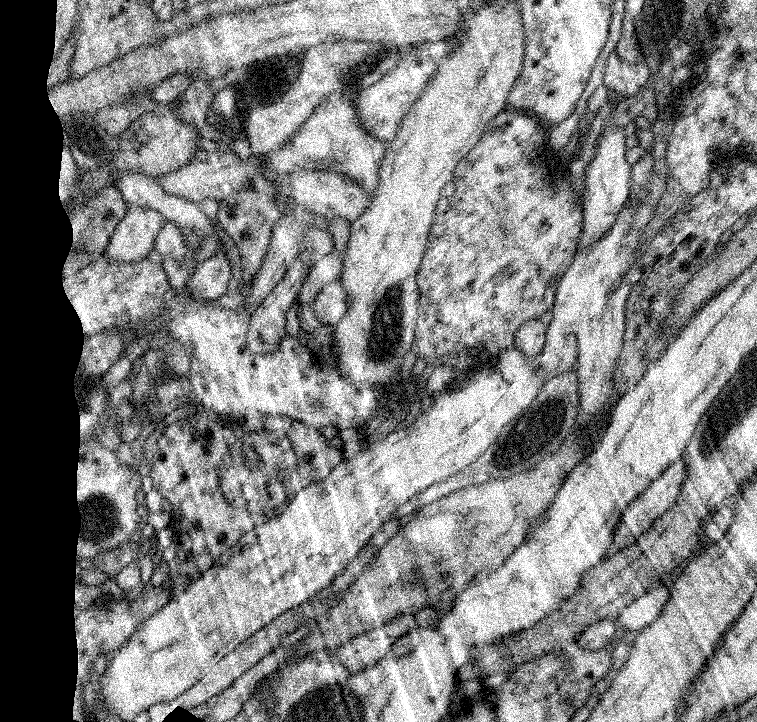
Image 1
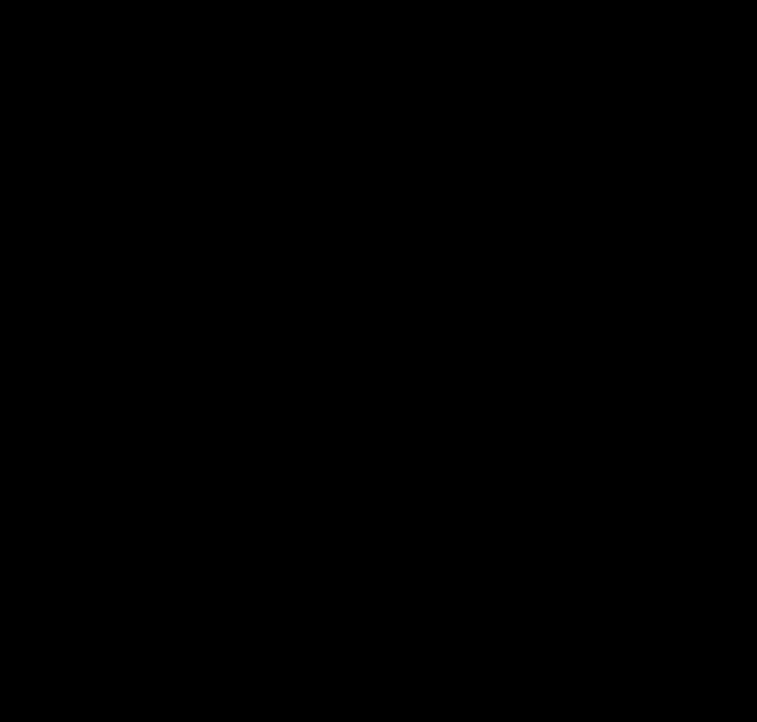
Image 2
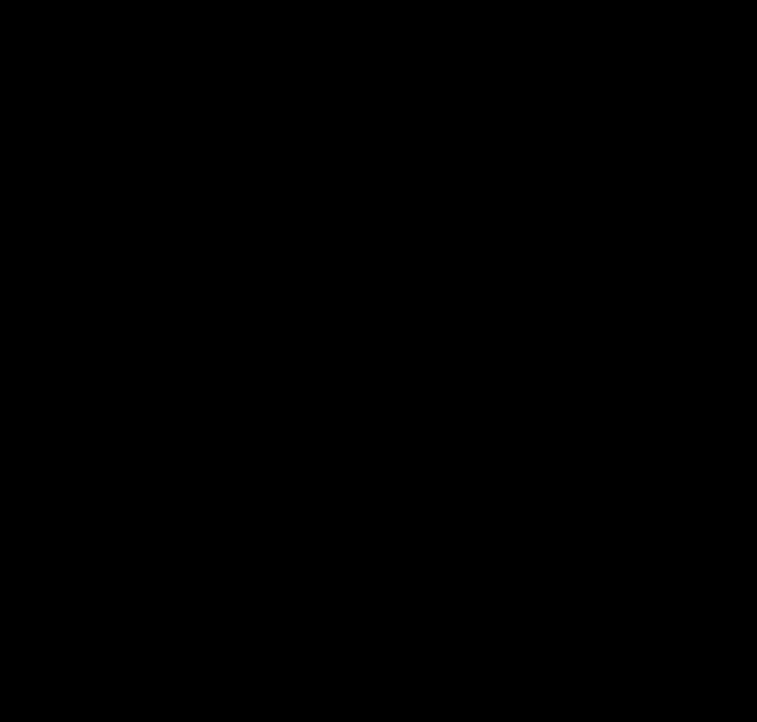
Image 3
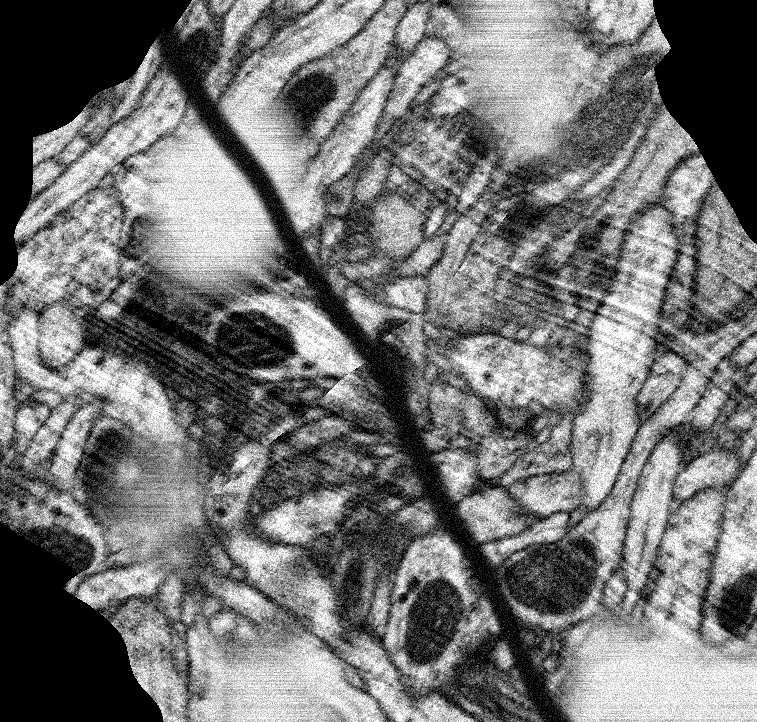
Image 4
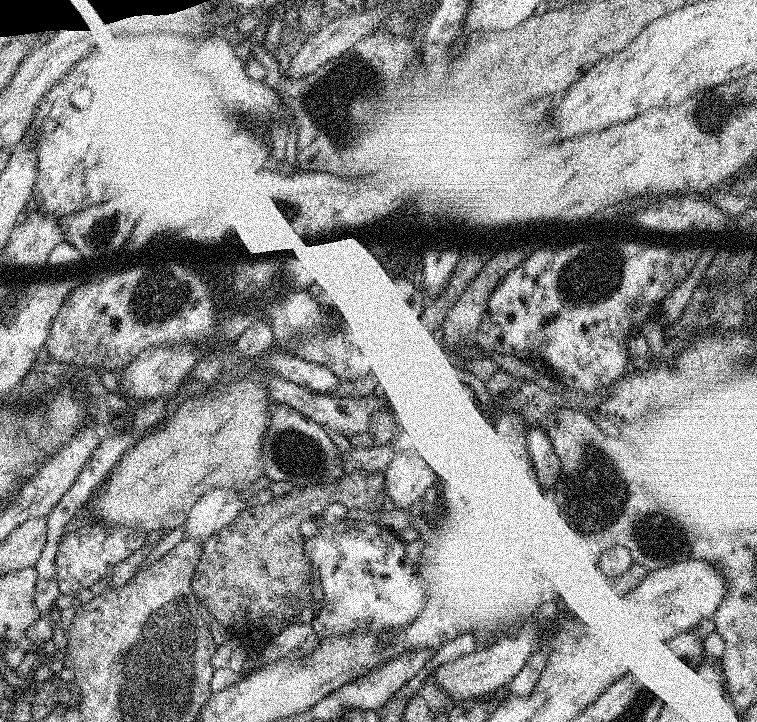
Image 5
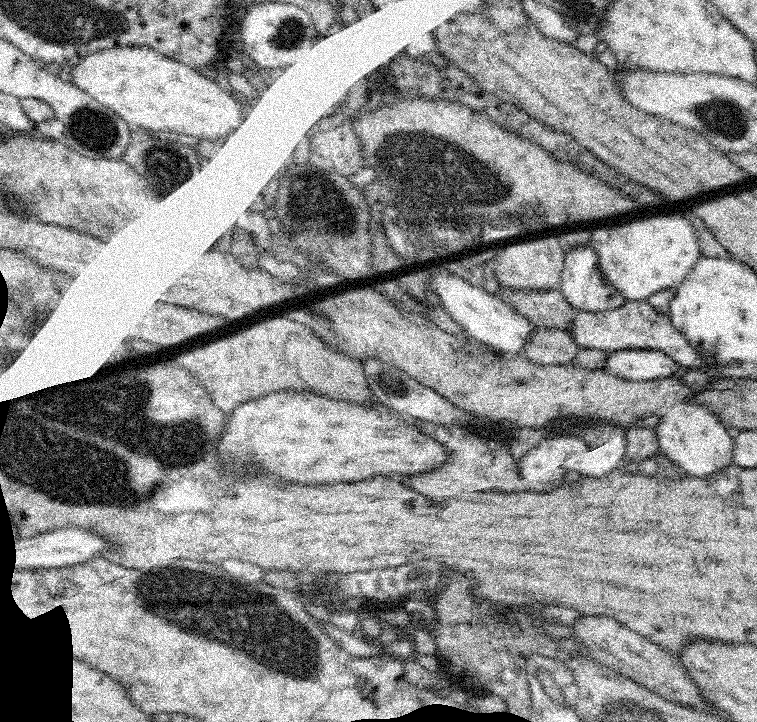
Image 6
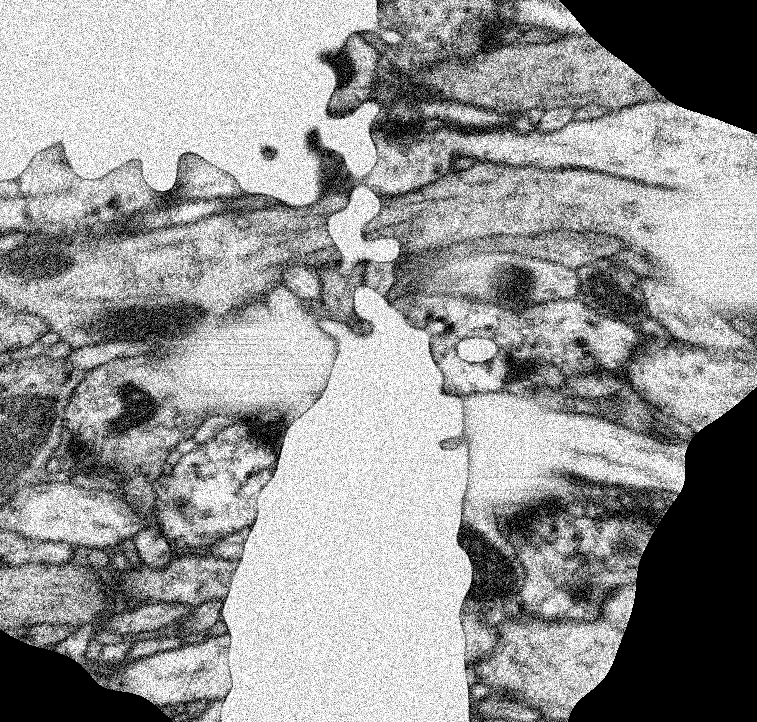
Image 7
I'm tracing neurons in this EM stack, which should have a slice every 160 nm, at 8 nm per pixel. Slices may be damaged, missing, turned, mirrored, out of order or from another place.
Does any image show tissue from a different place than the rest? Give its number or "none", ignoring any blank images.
6

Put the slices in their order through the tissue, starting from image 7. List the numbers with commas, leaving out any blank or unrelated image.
7, 5, 4, 1

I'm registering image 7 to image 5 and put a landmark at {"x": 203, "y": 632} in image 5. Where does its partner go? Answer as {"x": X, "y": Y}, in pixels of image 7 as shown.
{"x": 58, "y": 434}

